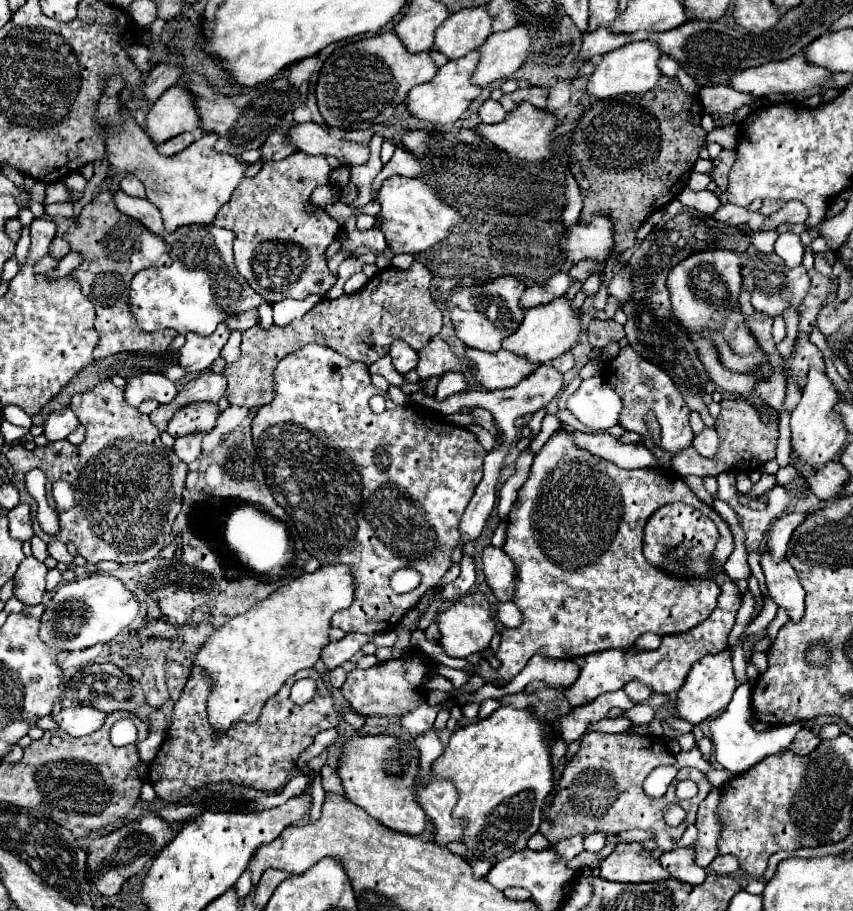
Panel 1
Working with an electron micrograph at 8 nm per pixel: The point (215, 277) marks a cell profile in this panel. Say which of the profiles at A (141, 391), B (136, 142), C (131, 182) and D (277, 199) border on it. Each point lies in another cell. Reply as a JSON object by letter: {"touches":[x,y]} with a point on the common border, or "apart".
{"A":"apart","B":{"touches":[163,222]},"C":{"touches":[131,195]},"D":{"touches":[235,262]}}

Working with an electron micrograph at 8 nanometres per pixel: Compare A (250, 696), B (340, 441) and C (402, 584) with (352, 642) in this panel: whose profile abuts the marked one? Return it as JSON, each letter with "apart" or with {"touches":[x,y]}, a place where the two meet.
{"A":{"touches":[323,648]},"B":{"touches":[359,632]},"C":"apart"}

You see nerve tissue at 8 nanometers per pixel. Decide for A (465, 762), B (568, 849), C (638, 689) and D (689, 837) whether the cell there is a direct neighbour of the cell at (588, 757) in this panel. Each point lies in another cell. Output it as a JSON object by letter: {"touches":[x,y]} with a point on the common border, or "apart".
{"A":{"touches":[541,814]},"B":{"touches":[568,838]},"C":"apart","D":{"touches":[682,834]}}

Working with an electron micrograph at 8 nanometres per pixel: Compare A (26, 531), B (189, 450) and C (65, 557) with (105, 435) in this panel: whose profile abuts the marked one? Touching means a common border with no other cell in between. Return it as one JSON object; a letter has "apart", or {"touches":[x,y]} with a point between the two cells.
{"A":{"touches":[26,503]},"B":{"touches":[179,457]},"C":{"touches":[59,541]}}

